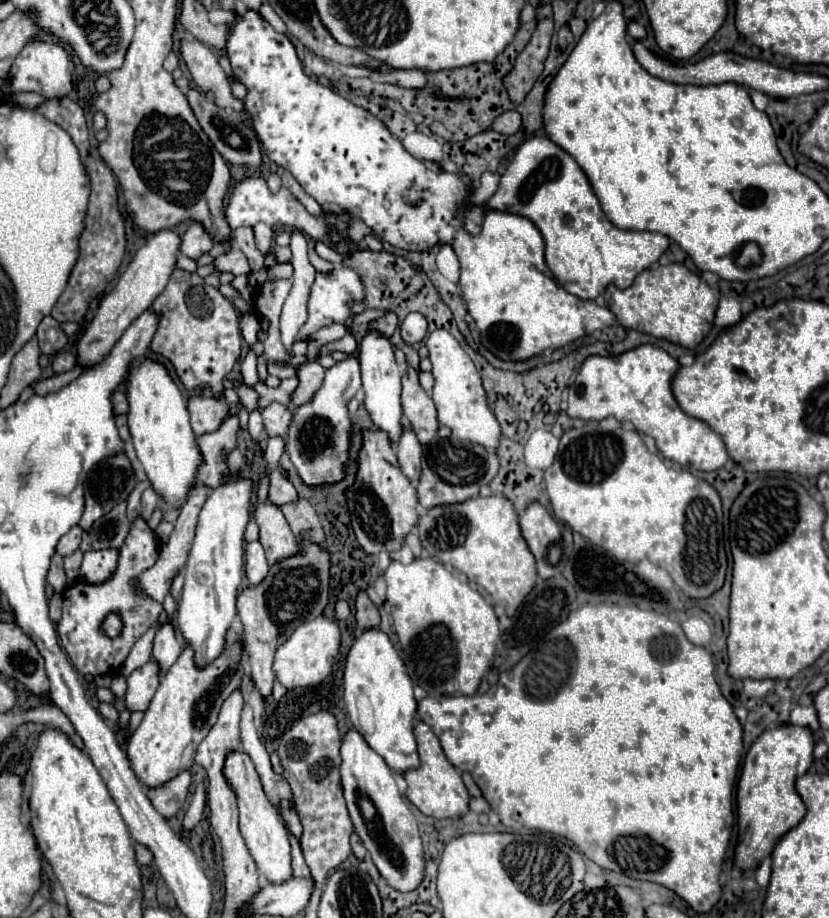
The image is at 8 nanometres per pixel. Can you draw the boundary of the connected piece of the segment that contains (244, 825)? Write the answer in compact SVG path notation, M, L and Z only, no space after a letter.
M232 752L226 758L224 764L224 776L230 782L230 786L236 792L238 798L238 810L240 810L240 832L246 840L246 846L250 850L250 854L256 860L256 866L260 870L260 874L272 882L272 884L282 884L288 878L292 878L292 854L290 854L290 840L288 840L288 832L284 828L284 824L278 820L278 812L276 808L268 802L262 786L260 786L260 778L254 770L252 760L248 758L248 754L240 752Z

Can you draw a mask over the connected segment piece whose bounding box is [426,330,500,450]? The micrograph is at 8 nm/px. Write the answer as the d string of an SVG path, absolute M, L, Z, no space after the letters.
M434 330L426 346L430 350L430 362L432 362L432 376L434 376L434 390L432 398L438 410L438 422L448 426L452 434L460 440L476 442L484 448L498 448L500 442L500 424L486 402L486 392L482 386L482 378L476 372L474 362L464 352L464 348L458 344L458 340L448 330Z

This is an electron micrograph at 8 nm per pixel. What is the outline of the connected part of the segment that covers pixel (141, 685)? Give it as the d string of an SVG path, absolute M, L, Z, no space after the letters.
M150 660L142 668L134 670L128 676L128 688L124 696L124 706L128 712L146 712L152 696L156 694L156 688L160 684L158 676L158 664L156 660Z

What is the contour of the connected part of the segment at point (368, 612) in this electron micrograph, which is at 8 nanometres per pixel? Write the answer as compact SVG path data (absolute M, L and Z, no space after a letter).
M360 592L356 598L356 624L360 630L370 630L380 626L378 608L370 602L366 592Z

